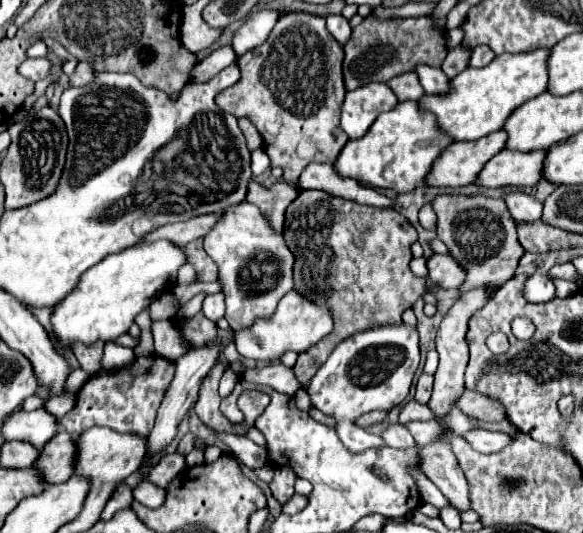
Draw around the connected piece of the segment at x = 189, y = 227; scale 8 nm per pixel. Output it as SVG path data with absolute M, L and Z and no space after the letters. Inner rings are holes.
M211 213L211 215L203 215L203 217L195 217L183 223L171 223L171 225L163 225L155 231L151 231L143 241L157 241L157 239L167 239L179 247L185 247L187 243L205 237L207 231L221 219L223 213Z

